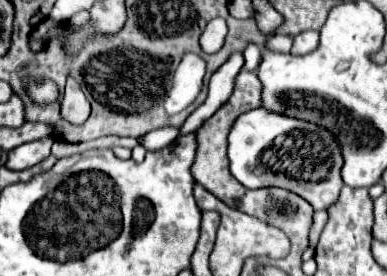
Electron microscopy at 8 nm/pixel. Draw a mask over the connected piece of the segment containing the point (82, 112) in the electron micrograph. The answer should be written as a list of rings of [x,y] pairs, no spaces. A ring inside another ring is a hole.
[[[68,76],[66,92],[62,100],[62,116],[72,124],[82,124],[90,116],[90,102],[86,100],[80,84]]]

